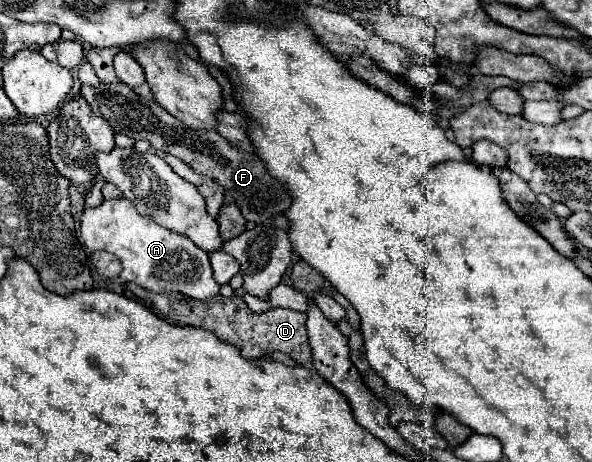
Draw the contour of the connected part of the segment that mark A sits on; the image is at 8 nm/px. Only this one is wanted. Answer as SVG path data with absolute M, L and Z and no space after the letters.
M126 198L102 202L98 208L86 208L82 214L82 238L90 250L104 250L122 262L120 278L134 282L150 292L182 294L194 300L208 300L218 294L220 286L212 278L208 254L198 248L188 236L176 234L150 218L136 212Z

